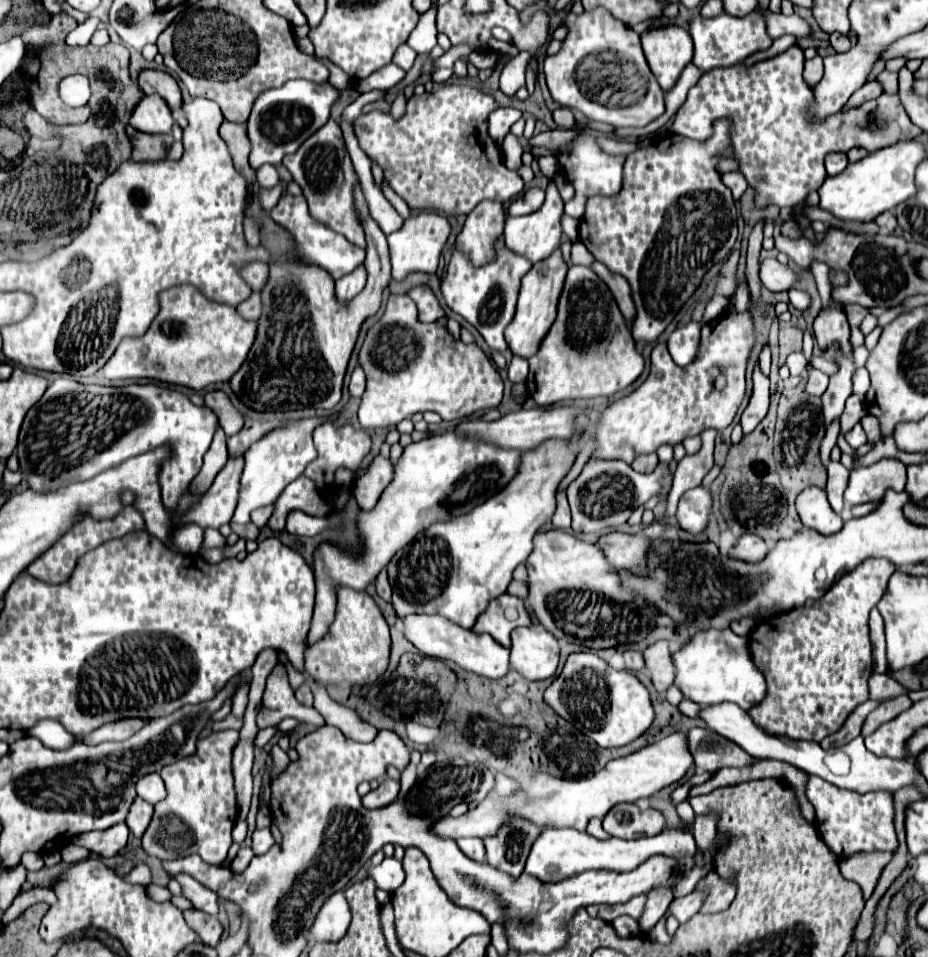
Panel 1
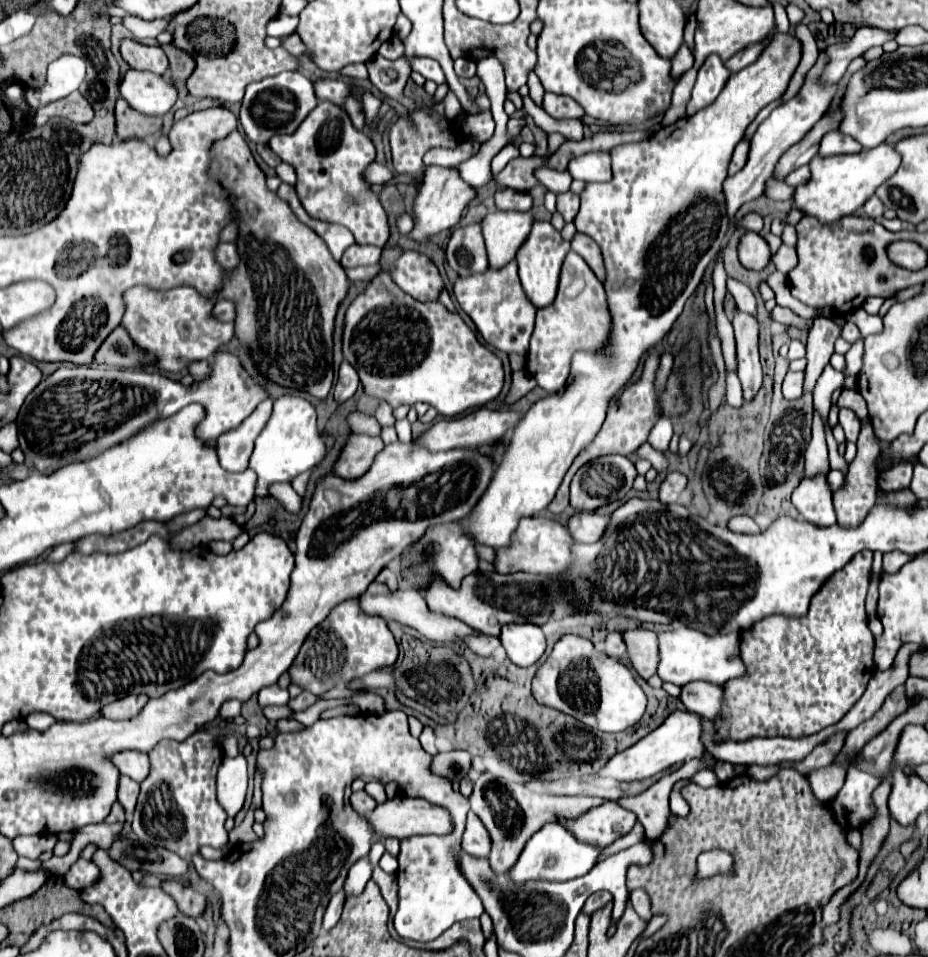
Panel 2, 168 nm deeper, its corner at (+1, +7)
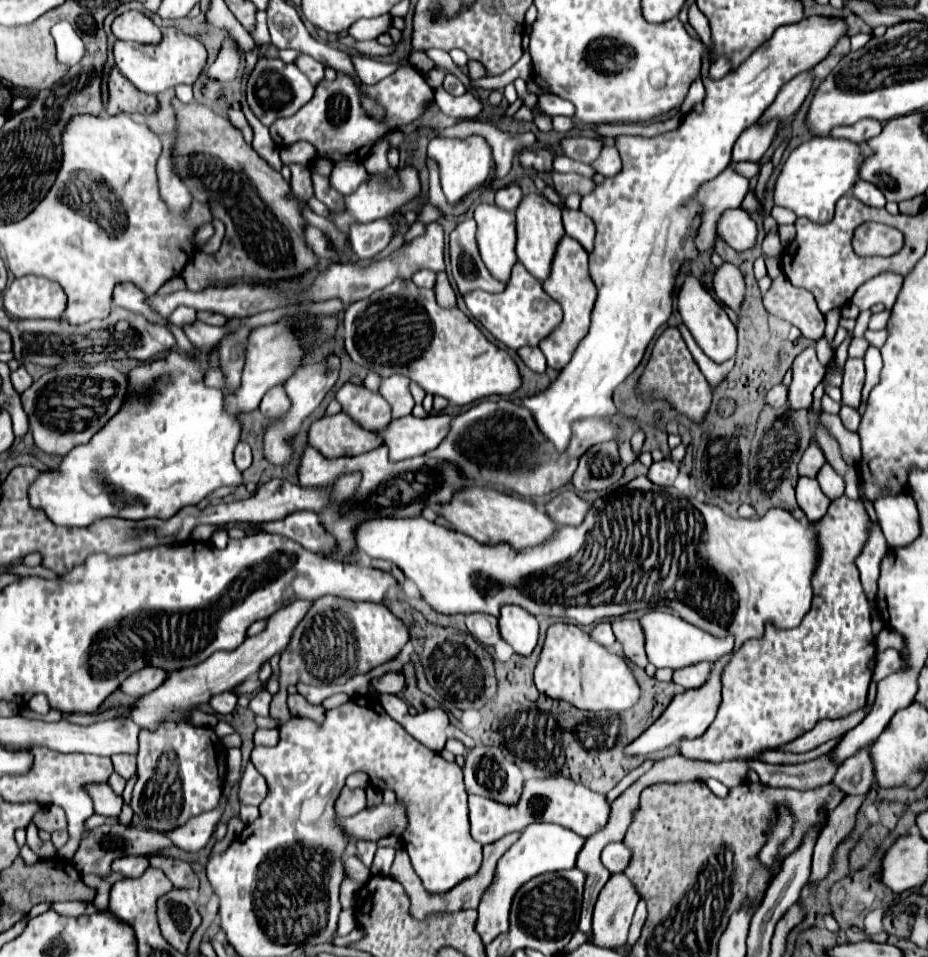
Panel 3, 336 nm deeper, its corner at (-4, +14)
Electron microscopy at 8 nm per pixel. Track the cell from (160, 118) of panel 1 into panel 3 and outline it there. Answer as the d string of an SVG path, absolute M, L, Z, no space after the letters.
M165 28L161 44L133 44L117 40L113 44L113 56L121 74L147 94L159 94L177 84L193 84L201 76L207 62L205 46L195 36L183 34L177 28Z

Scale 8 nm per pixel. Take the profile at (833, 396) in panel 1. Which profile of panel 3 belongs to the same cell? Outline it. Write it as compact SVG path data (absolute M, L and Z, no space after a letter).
M809 446L805 450L805 454L801 456L799 464L797 464L797 472L799 476L807 476L807 478L815 478L819 468L825 464L825 456L817 446Z

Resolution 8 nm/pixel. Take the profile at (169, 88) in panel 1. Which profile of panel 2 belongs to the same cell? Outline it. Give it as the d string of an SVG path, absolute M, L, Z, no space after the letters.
M124 39L120 53L124 61L136 71L152 71L156 75L164 75L168 71L168 57L160 47L148 47L132 39Z

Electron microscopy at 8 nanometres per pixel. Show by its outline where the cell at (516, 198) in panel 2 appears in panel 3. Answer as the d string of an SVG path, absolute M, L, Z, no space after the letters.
M509 184L495 192L495 204L503 210L515 210L523 198L523 192L517 184Z

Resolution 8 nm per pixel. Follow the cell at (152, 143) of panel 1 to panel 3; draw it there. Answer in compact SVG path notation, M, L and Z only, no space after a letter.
M111 68L109 80L109 102L107 102L107 114L119 114L119 112L153 112L157 110L157 98L153 94L139 92L133 88L125 76L117 68Z

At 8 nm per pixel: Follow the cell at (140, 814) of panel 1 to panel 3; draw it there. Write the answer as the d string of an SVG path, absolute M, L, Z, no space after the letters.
M121 754L121 756L111 756L113 760L113 768L115 772L119 772L123 778L131 778L137 770L137 764L135 764L135 756L129 756L129 754Z

